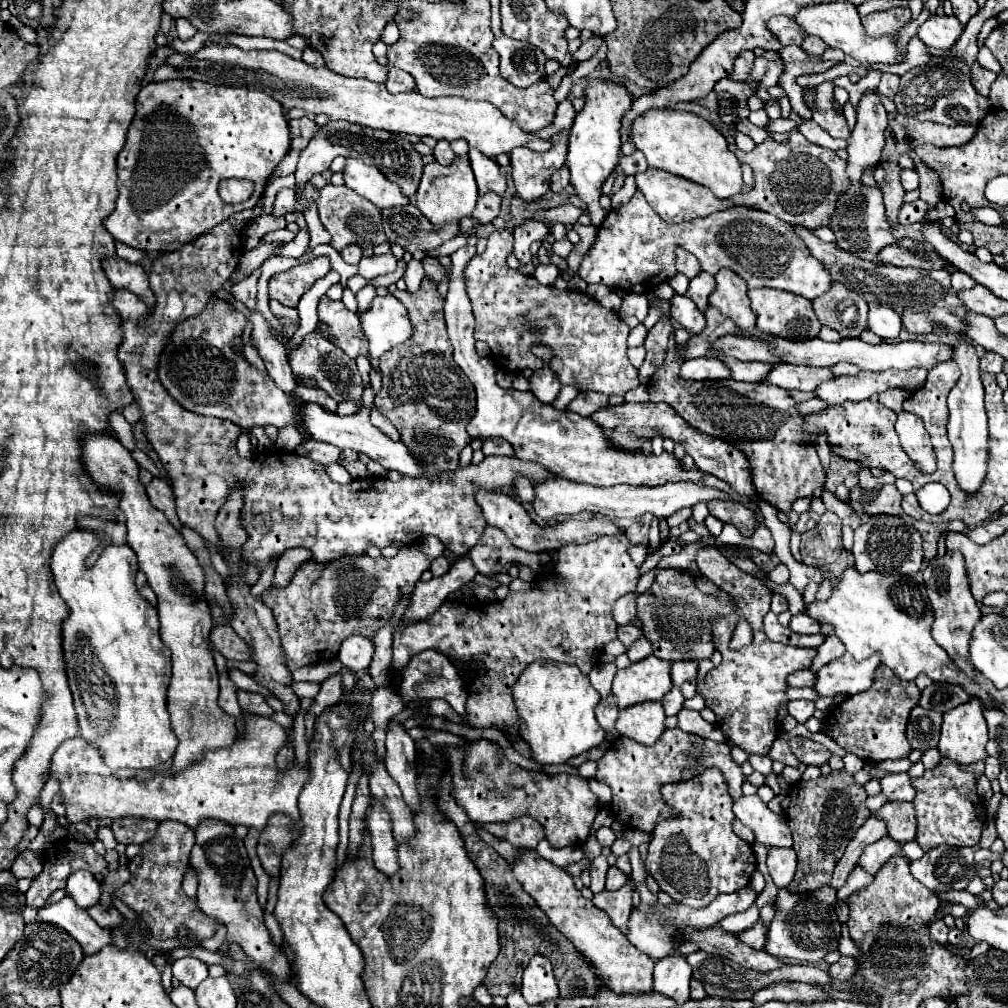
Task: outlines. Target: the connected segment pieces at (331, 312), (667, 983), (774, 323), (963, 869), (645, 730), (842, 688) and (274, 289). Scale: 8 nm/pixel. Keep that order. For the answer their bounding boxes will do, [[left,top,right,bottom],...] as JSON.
[[319,297,369,359],[653,953,691,1005],[749,289,821,341],[911,845,975,893],[617,701,665,745],[815,653,879,697],[269,257,331,307]]

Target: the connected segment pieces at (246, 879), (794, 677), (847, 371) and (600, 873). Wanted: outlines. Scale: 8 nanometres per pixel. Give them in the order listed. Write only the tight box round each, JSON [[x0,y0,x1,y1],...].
[[189,819,287,979],[789,669,815,687],[831,363,860,376],[591,855,609,893]]

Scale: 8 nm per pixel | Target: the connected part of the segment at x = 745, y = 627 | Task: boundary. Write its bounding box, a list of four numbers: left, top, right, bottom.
[729,615,753,649]

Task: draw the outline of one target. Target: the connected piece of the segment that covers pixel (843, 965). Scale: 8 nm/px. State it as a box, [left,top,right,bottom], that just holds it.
[829,957,857,981]

